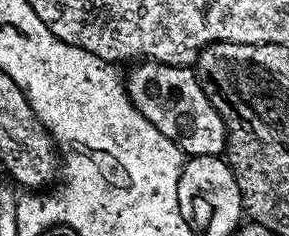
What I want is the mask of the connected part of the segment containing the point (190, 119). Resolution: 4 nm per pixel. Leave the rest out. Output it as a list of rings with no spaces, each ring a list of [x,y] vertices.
[[[145,59],[137,63],[132,73],[127,73],[126,87],[133,106],[174,146],[178,146],[185,157],[220,156],[228,146],[228,131],[210,98],[200,85],[191,67],[179,68],[173,64],[159,64],[157,60]]]

